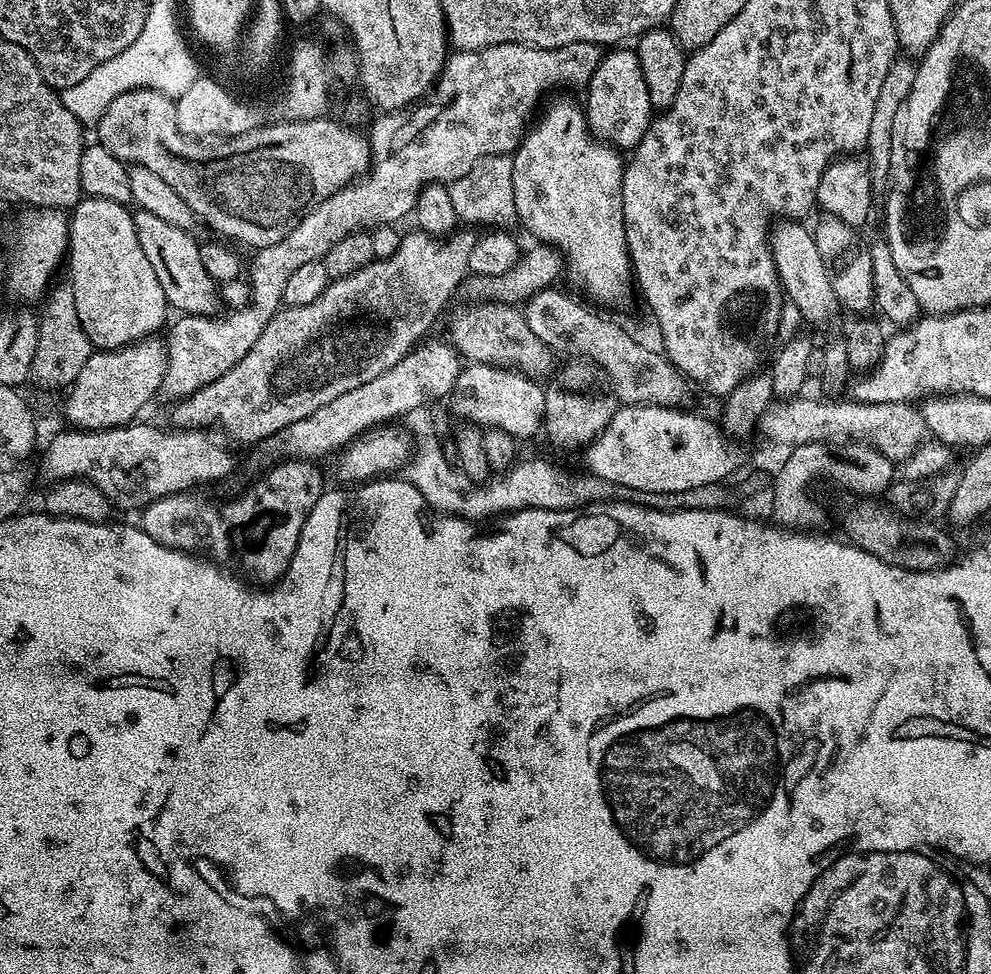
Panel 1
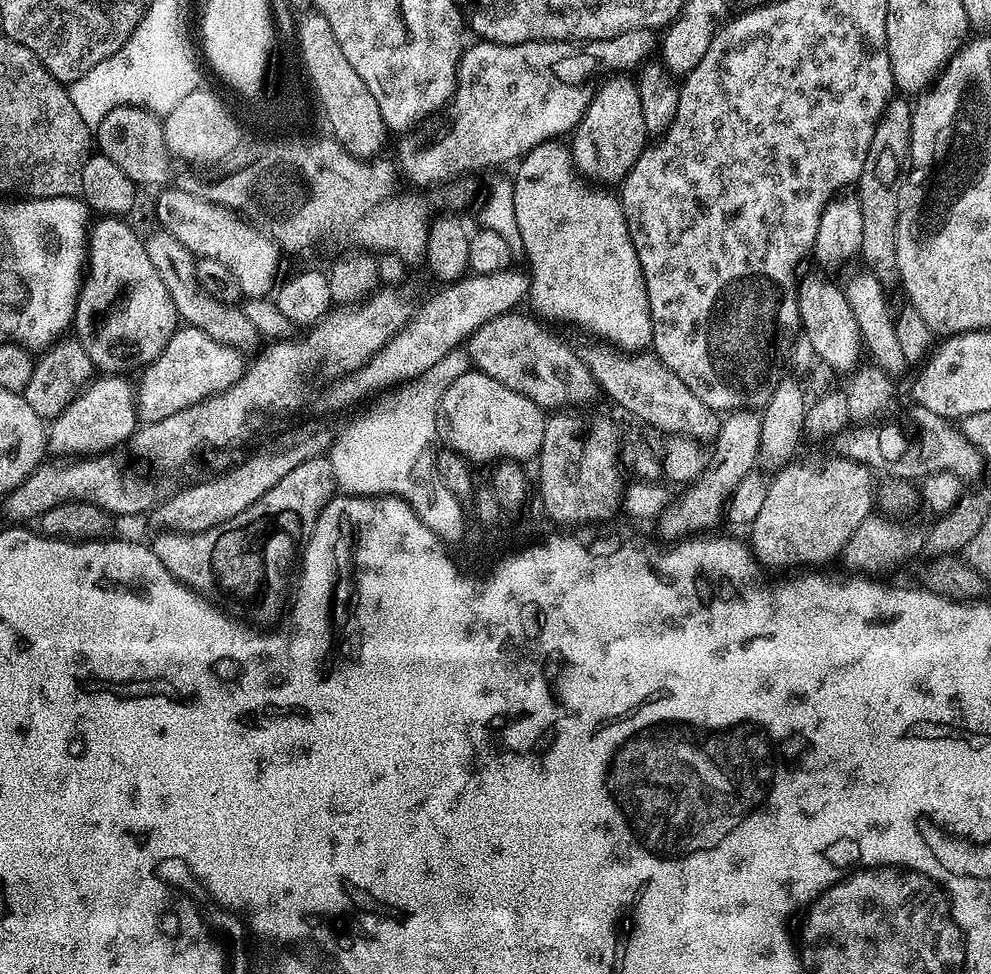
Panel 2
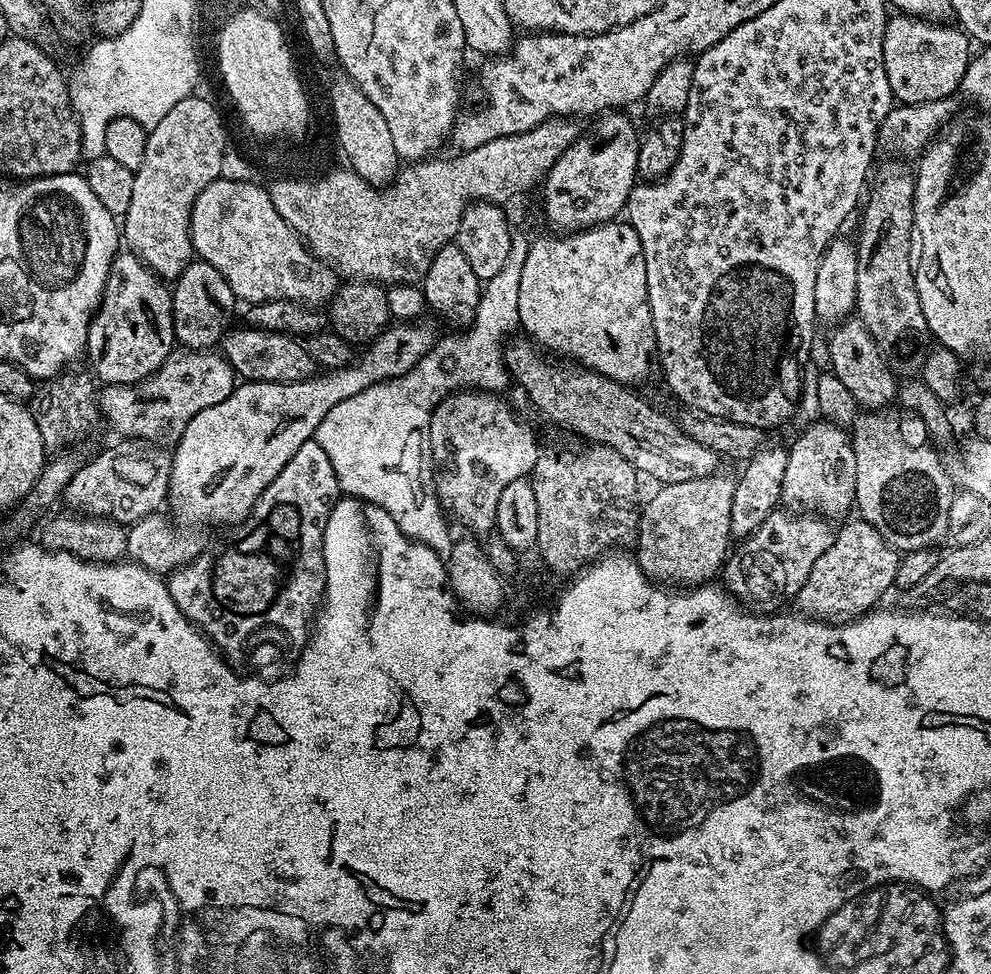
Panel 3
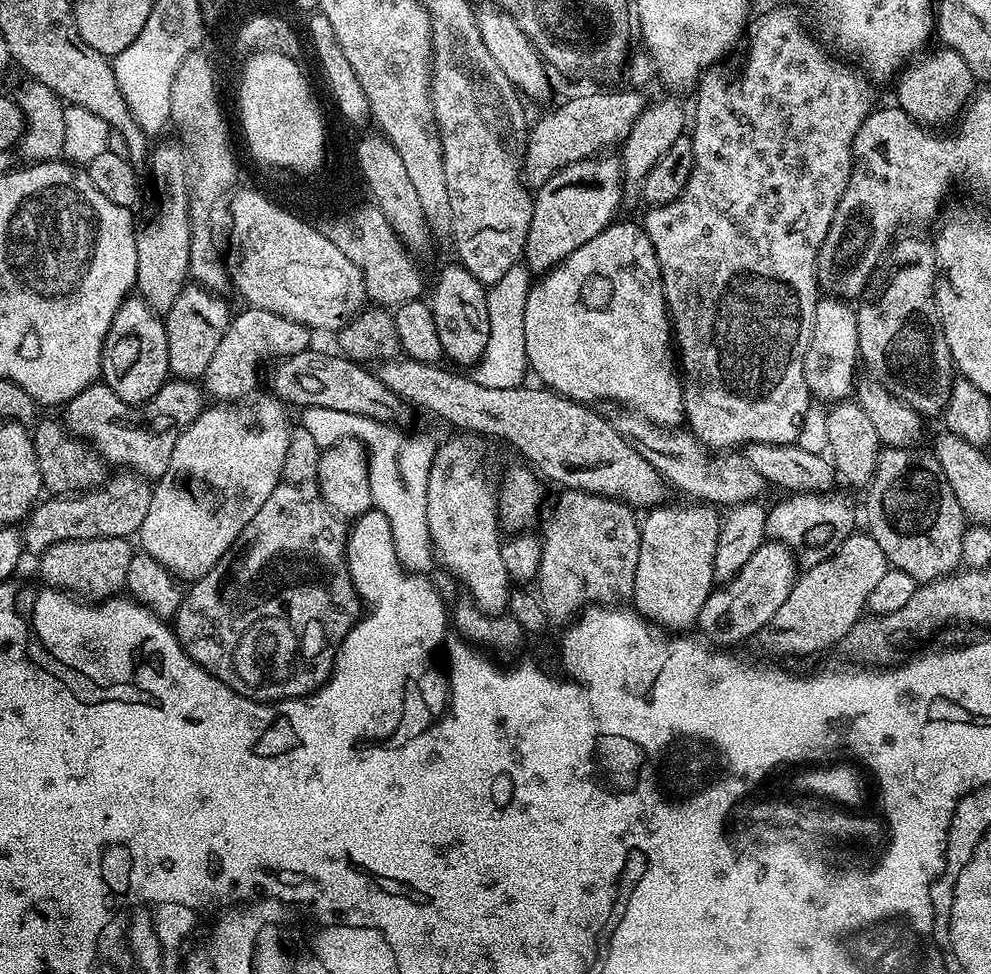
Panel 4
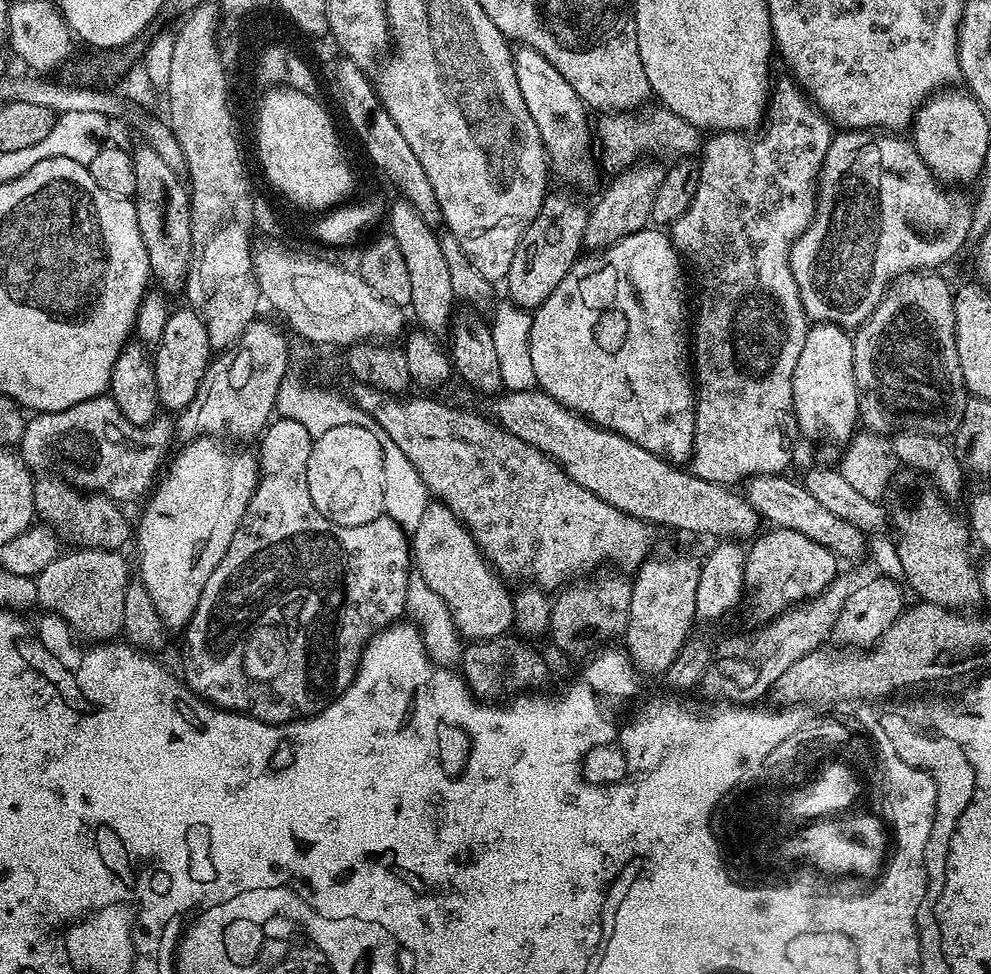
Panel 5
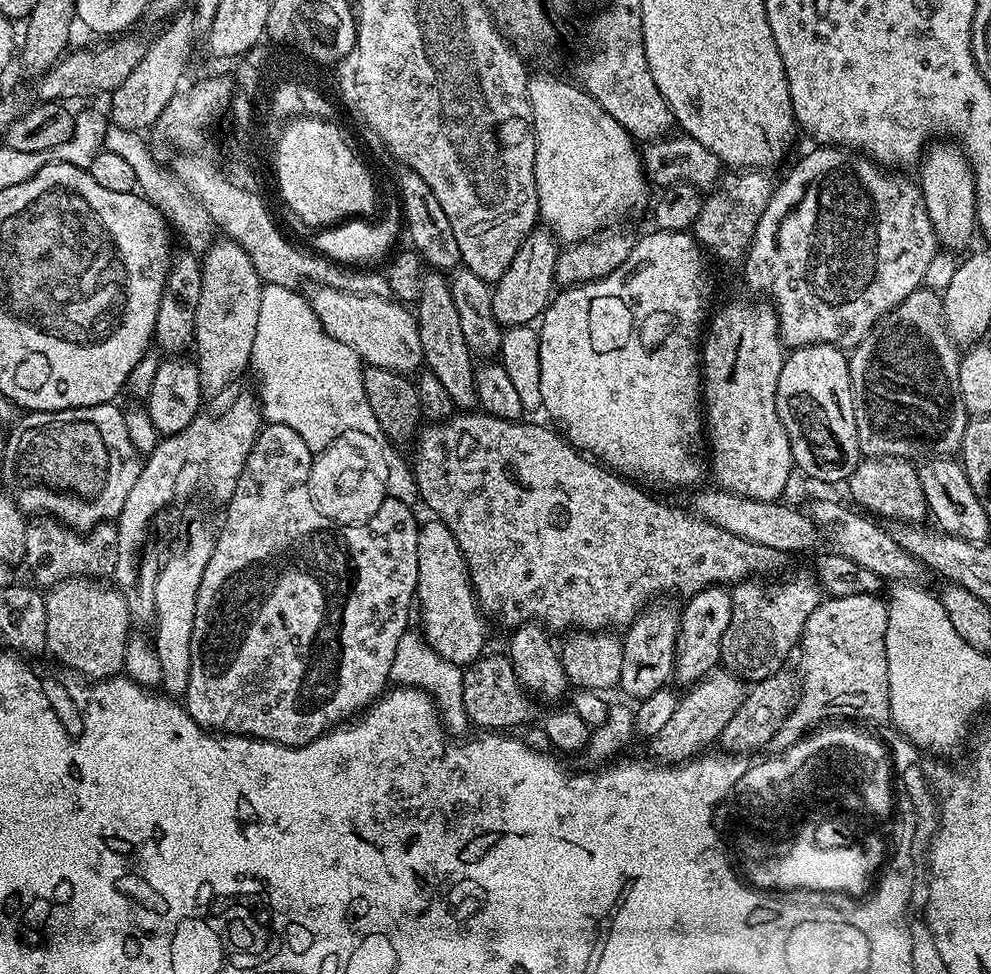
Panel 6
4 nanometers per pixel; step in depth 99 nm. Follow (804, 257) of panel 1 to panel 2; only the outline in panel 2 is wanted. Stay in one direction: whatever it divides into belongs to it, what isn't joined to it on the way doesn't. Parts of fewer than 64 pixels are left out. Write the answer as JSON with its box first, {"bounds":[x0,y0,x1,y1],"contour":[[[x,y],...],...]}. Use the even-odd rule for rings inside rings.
{"bounds":[799,276,862,374],"contour":[[[808,276],[799,281],[799,316],[801,329],[811,341],[816,359],[826,362],[838,374],[848,374],[861,363],[862,341],[858,318],[846,302],[843,287],[824,276]]]}

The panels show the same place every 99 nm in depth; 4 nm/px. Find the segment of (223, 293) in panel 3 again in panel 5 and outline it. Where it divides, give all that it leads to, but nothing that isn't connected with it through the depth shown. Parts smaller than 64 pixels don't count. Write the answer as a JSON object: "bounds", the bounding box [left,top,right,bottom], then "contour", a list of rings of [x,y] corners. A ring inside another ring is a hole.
{"bounds":[154,306,214,414],"contour":[[[183,306],[169,315],[166,330],[162,333],[162,342],[154,350],[156,365],[156,389],[161,409],[169,408],[172,414],[179,414],[183,408],[190,406],[198,390],[198,382],[206,374],[209,364],[214,359],[214,349],[206,334],[202,318],[191,307]]]}

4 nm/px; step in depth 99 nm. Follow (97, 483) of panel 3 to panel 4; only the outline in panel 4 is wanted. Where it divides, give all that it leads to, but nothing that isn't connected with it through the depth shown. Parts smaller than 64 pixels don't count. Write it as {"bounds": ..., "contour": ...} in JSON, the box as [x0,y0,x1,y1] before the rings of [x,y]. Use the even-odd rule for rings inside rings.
{"bounds":[23,470,153,553],"contour":[[[116,470],[107,477],[104,483],[79,494],[56,494],[47,500],[41,499],[28,514],[23,525],[24,547],[29,553],[45,552],[50,546],[67,540],[89,540],[90,538],[132,538],[137,535],[146,518],[146,510],[150,510],[150,498],[153,485],[145,477],[137,476],[131,470]]]}

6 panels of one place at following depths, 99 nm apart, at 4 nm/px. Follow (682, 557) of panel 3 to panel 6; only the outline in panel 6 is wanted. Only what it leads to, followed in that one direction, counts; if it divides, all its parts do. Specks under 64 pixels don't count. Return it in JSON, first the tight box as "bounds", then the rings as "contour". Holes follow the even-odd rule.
{"bounds":[619,602,680,702],"contour":[[[656,602],[644,609],[631,624],[627,625],[622,639],[622,674],[619,691],[624,691],[629,701],[639,702],[650,698],[654,690],[665,687],[673,679],[676,666],[676,635],[680,629],[677,609]]]}

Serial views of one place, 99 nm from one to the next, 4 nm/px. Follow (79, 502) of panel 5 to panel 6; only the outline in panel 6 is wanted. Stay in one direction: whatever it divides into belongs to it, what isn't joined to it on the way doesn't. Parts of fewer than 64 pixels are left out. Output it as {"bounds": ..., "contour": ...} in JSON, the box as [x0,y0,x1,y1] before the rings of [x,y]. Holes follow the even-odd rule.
{"bounds":[23,519,118,586],"contour":[[[33,519],[26,530],[26,554],[23,563],[28,564],[33,578],[37,580],[35,583],[44,584],[43,586],[57,584],[71,576],[115,577],[118,566],[118,530],[115,523],[105,522],[82,533],[66,527],[59,520]]]}

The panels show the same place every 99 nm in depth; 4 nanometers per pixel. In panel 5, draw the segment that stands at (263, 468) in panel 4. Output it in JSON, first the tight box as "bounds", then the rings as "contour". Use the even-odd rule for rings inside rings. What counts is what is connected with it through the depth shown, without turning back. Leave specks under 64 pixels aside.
{"bounds":[134,438,260,630],"contour":[[[212,438],[190,440],[181,448],[184,449],[177,454],[172,465],[171,462],[167,465],[169,476],[165,475],[147,497],[148,509],[141,514],[140,524],[138,520],[134,532],[134,544],[140,547],[139,583],[150,594],[169,630],[187,628],[198,606],[198,598],[202,598],[202,590],[206,590],[206,582],[210,582],[210,574],[214,574],[214,570],[218,570],[218,562],[226,558],[226,550],[230,550],[230,542],[234,542],[234,534],[244,521],[250,498],[260,483],[260,462],[253,453],[251,456],[248,452],[231,452],[228,449],[231,447]]]}

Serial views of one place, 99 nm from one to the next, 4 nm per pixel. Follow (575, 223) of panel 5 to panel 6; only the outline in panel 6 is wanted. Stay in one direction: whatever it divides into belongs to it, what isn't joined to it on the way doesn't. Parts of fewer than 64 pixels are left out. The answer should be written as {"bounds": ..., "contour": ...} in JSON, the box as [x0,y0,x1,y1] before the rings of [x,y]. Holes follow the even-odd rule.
{"bounds":[492,226,561,329],"contour":[[[543,226],[533,228],[522,246],[518,246],[514,262],[510,262],[506,274],[502,274],[502,278],[495,281],[492,290],[494,318],[501,329],[515,328],[517,324],[531,325],[543,316],[544,309],[548,307],[557,287],[556,259],[560,250],[561,245],[556,237]]]}

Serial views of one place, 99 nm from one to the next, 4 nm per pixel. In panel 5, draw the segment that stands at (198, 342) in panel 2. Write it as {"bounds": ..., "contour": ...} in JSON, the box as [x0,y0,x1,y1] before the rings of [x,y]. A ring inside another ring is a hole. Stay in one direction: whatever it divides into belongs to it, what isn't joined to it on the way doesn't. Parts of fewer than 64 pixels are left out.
{"bounds":[18,394,174,502],"contour":[[[105,394],[86,402],[78,402],[78,406],[70,406],[70,410],[33,415],[25,423],[18,451],[33,473],[55,474],[75,488],[85,492],[100,492],[111,500],[125,502],[124,500],[136,500],[140,495],[143,497],[157,483],[165,463],[164,455],[171,444],[174,444],[174,424],[171,419],[157,418],[151,424],[135,424],[124,417],[122,410],[118,410],[111,395]]]}

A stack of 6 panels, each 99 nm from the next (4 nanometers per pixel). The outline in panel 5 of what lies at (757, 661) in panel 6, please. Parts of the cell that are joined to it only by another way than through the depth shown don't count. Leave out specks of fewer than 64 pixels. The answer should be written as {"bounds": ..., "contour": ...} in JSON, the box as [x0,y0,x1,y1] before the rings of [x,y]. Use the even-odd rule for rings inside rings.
{"bounds":[744,526,838,622],"contour":[[[775,526],[767,530],[769,532],[761,531],[751,541],[752,549],[749,547],[744,557],[746,598],[752,602],[756,622],[773,620],[786,609],[822,594],[838,576],[838,557],[826,546],[814,542],[814,538],[798,534],[798,530]]]}

